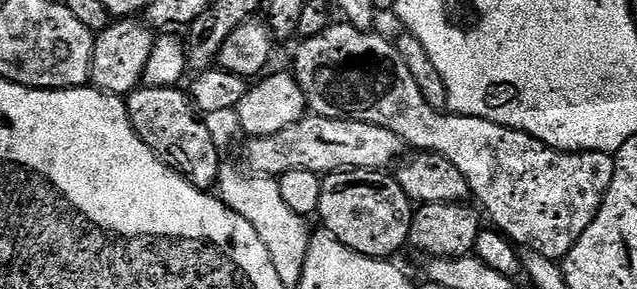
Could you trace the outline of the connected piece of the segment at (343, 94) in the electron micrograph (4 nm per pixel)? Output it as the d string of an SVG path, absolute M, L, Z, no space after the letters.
M346 22L338 23L332 23L321 34L303 40L295 52L293 75L307 96L308 109L314 115L381 126L397 134L408 149L432 152L453 162L453 166L465 174L472 197L476 201L479 199L478 207L484 213L487 211L495 223L492 225L520 249L558 261L574 246L577 238L585 234L613 182L615 158L612 153L560 152L558 148L551 148L521 130L506 128L476 116L456 116L450 111L429 106L429 102L425 102L425 94L421 94L417 82L413 82L413 74L409 74L405 58L401 58L392 41L390 44L385 37L378 36L378 31L355 28Z

